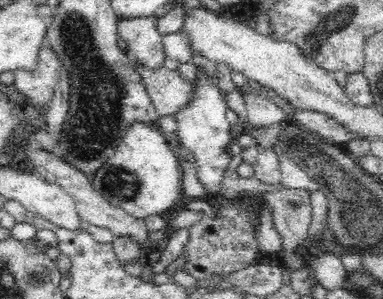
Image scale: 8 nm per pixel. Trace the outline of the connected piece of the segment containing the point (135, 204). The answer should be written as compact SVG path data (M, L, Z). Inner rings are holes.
M134 122L112 158L95 173L92 185L110 204L144 220L150 215L166 213L181 198L183 170L179 162L175 147L157 125Z

